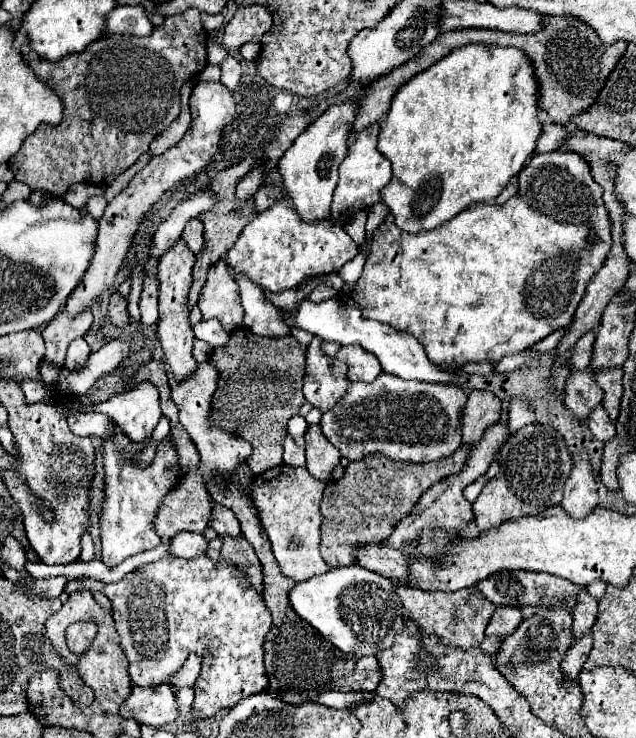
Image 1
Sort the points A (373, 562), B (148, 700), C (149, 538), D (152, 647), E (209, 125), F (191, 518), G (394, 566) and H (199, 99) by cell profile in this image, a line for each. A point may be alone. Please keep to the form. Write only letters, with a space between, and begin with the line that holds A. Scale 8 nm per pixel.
A G
B
C
D
E H
F

